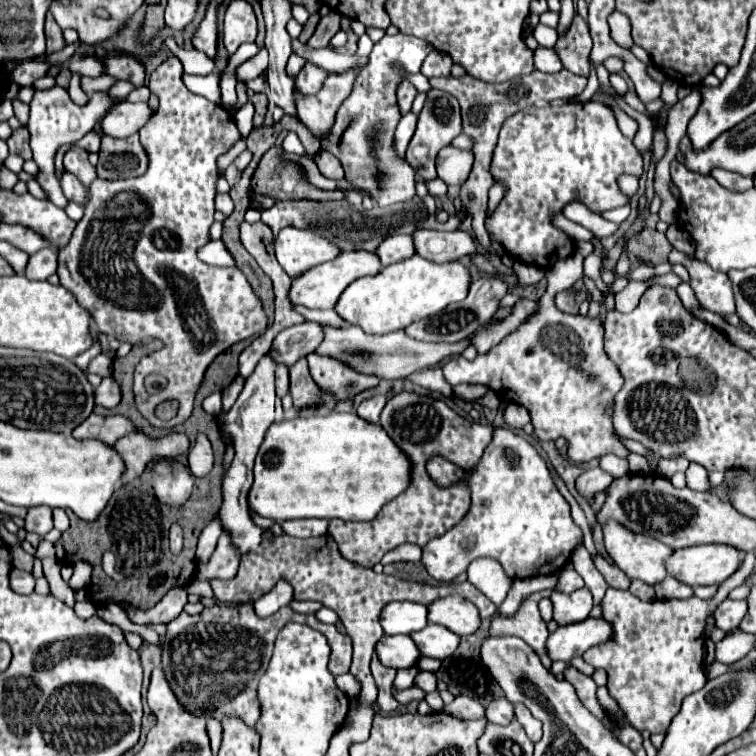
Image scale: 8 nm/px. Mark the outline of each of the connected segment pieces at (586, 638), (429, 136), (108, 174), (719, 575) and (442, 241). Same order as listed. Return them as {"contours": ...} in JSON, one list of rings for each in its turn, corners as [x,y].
{"contours":[[[[588,617],[580,623],[558,627],[558,631],[548,637],[548,655],[552,661],[570,661],[572,657],[584,655],[584,651],[608,641],[610,637],[612,625],[606,619]]],[[[432,89],[428,93],[428,99],[426,99],[426,105],[418,117],[418,127],[416,127],[416,133],[408,145],[408,151],[406,151],[406,159],[408,163],[416,169],[416,173],[424,179],[434,179],[436,177],[436,169],[434,169],[434,159],[438,155],[438,151],[446,145],[452,143],[454,137],[458,137],[462,133],[462,127],[460,127],[462,119],[460,119],[460,107],[458,107],[458,101],[450,95],[450,93],[444,93],[440,89]]],[[[130,135],[128,139],[102,137],[100,159],[96,165],[100,179],[130,179],[142,175],[146,169],[148,157],[138,141],[138,135]]],[[[696,545],[668,557],[668,575],[690,587],[720,585],[740,565],[740,551],[726,545]]],[[[420,229],[420,231],[414,231],[412,237],[414,237],[416,253],[434,263],[456,261],[456,259],[460,259],[464,255],[472,255],[480,249],[476,237],[462,229],[450,231],[450,233]]]]}

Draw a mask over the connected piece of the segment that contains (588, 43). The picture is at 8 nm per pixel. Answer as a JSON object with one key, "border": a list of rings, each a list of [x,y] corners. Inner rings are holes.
{"border":[[[576,15],[566,37],[558,39],[556,51],[560,55],[560,61],[572,73],[588,79],[588,75],[590,75],[590,65],[588,65],[590,49],[592,49],[592,39],[588,35],[588,25],[582,21],[580,15]]]}

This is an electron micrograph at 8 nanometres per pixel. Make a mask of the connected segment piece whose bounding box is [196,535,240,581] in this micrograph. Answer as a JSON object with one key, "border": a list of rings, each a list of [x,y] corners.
{"border":[[[222,535],[218,539],[216,551],[212,553],[208,563],[200,563],[196,569],[196,579],[210,581],[210,579],[232,579],[238,571],[240,555],[236,555],[236,547],[232,547],[232,539]]]}

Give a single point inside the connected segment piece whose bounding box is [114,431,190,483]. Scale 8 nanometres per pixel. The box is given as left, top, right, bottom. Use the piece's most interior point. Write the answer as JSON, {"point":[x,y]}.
{"point":[137,449]}

